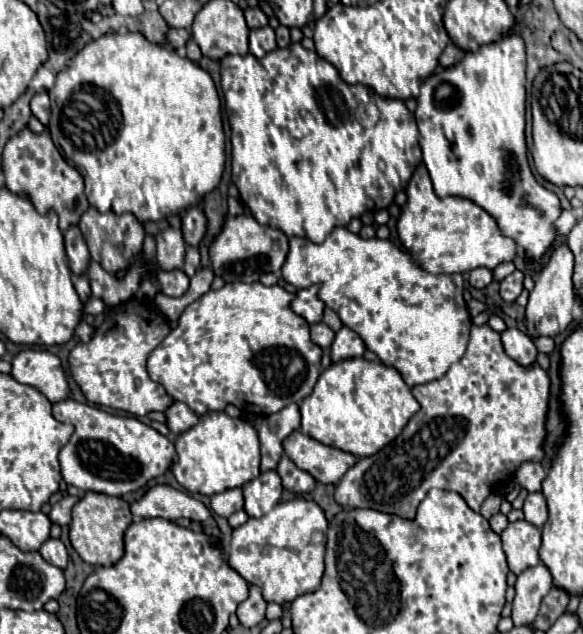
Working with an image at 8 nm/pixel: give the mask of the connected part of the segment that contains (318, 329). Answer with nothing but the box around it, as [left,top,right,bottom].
[311,322,335,348]

